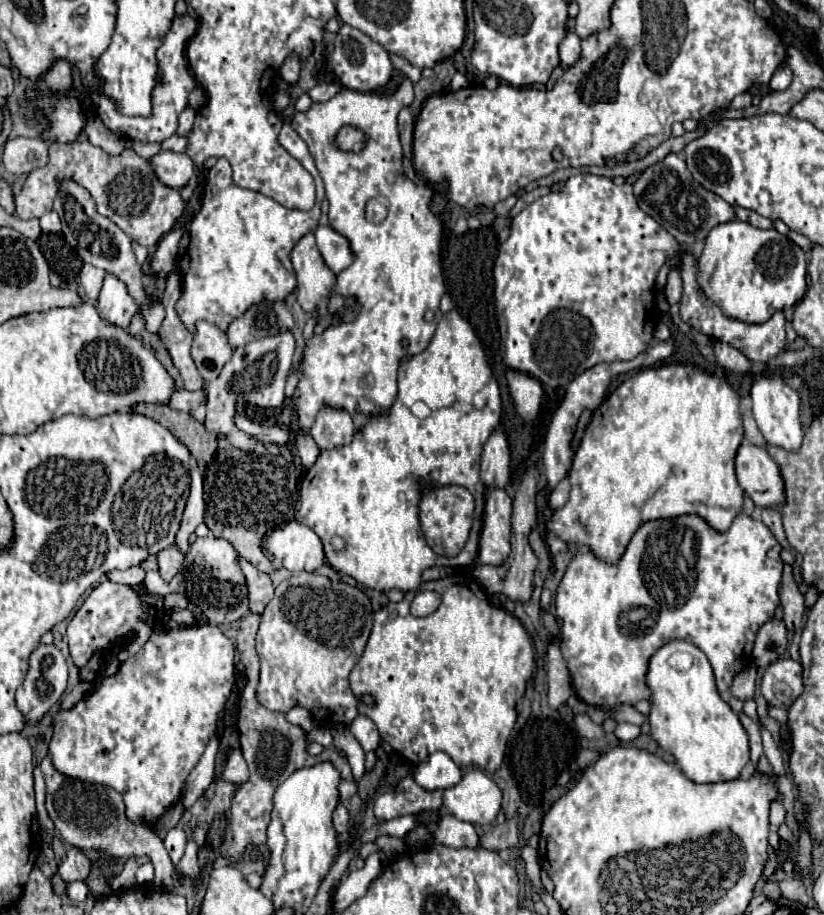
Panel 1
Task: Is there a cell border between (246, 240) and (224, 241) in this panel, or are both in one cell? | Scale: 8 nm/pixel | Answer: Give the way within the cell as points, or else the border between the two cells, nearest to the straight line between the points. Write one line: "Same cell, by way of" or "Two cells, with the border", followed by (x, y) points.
Same cell, by way of (234, 237)

